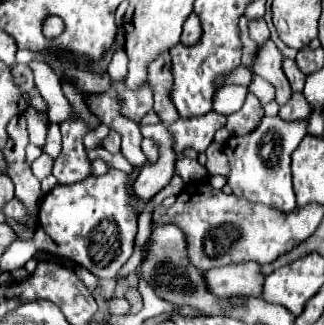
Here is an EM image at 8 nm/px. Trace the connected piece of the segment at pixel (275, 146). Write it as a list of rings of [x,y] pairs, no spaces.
[[[266,115],[252,133],[242,137],[230,137],[224,153],[228,153],[230,163],[228,185],[232,187],[232,193],[252,203],[264,203],[280,211],[294,211],[296,195],[292,189],[291,155],[306,133],[308,119],[284,121],[280,115]]]

